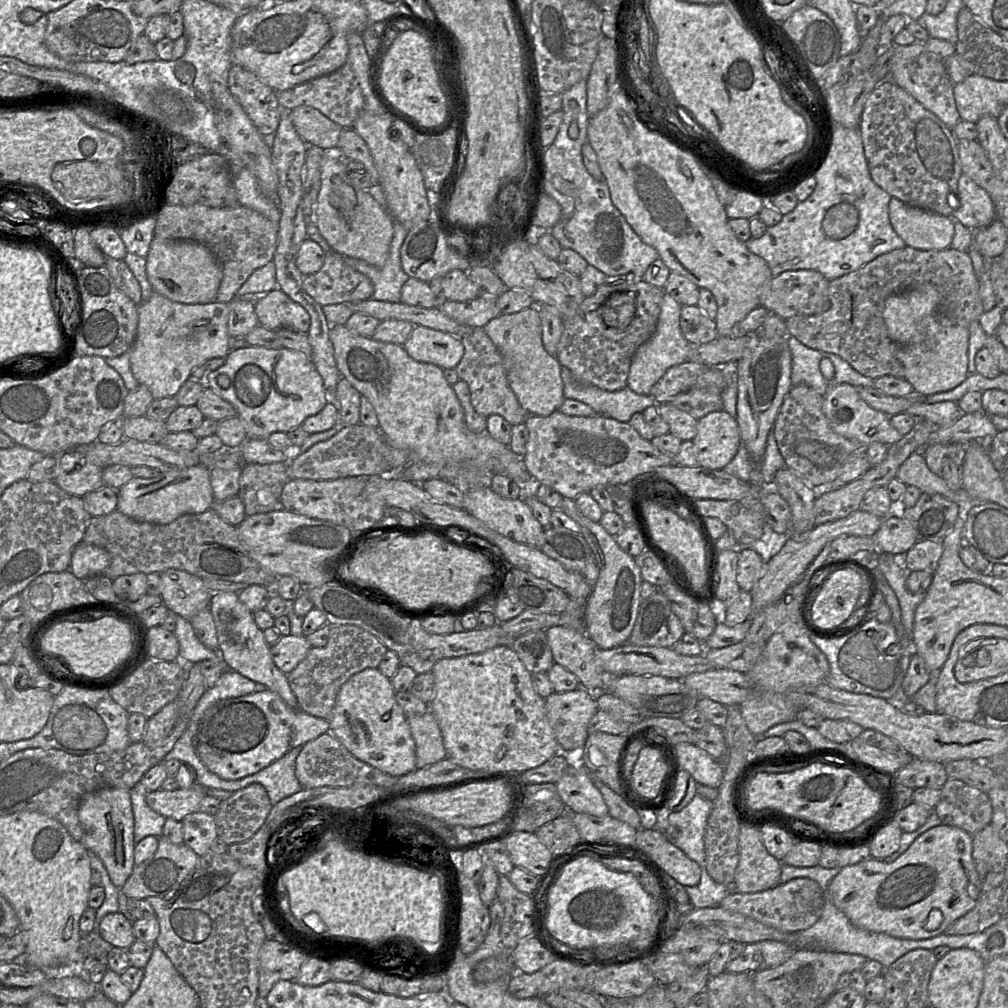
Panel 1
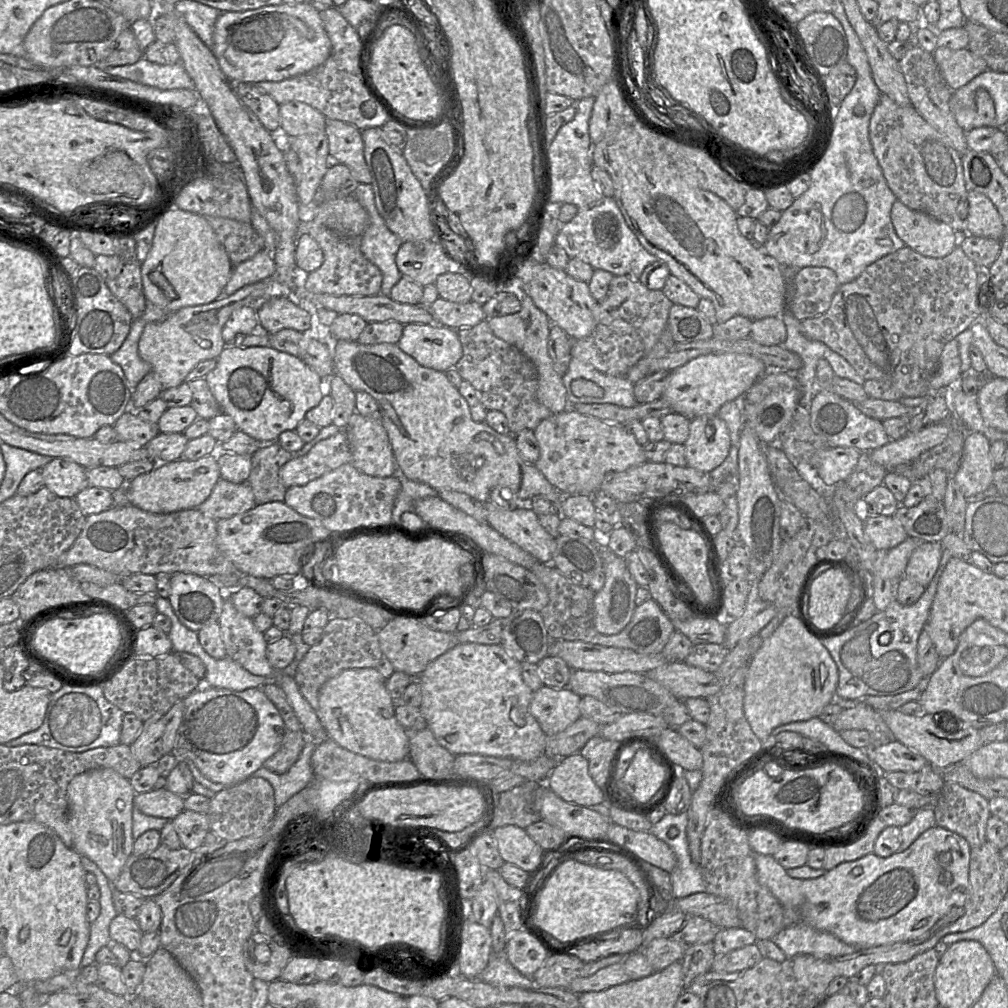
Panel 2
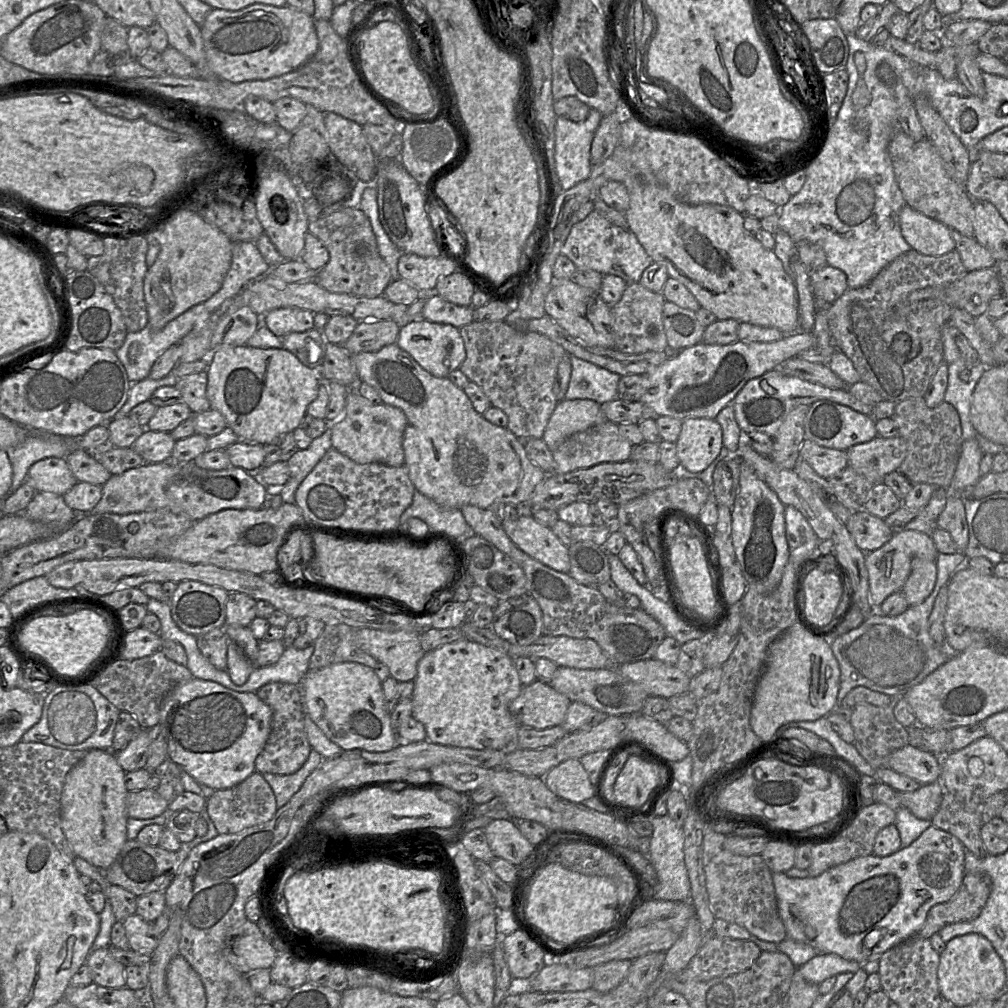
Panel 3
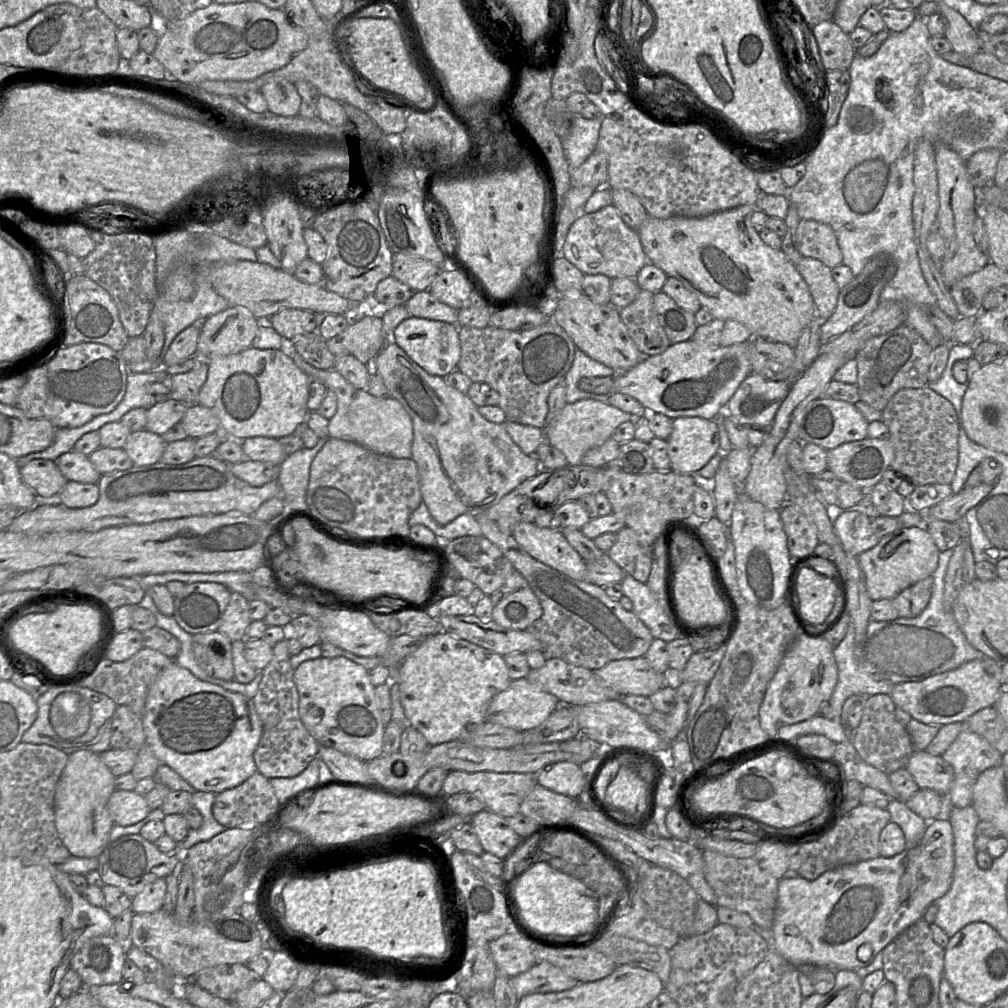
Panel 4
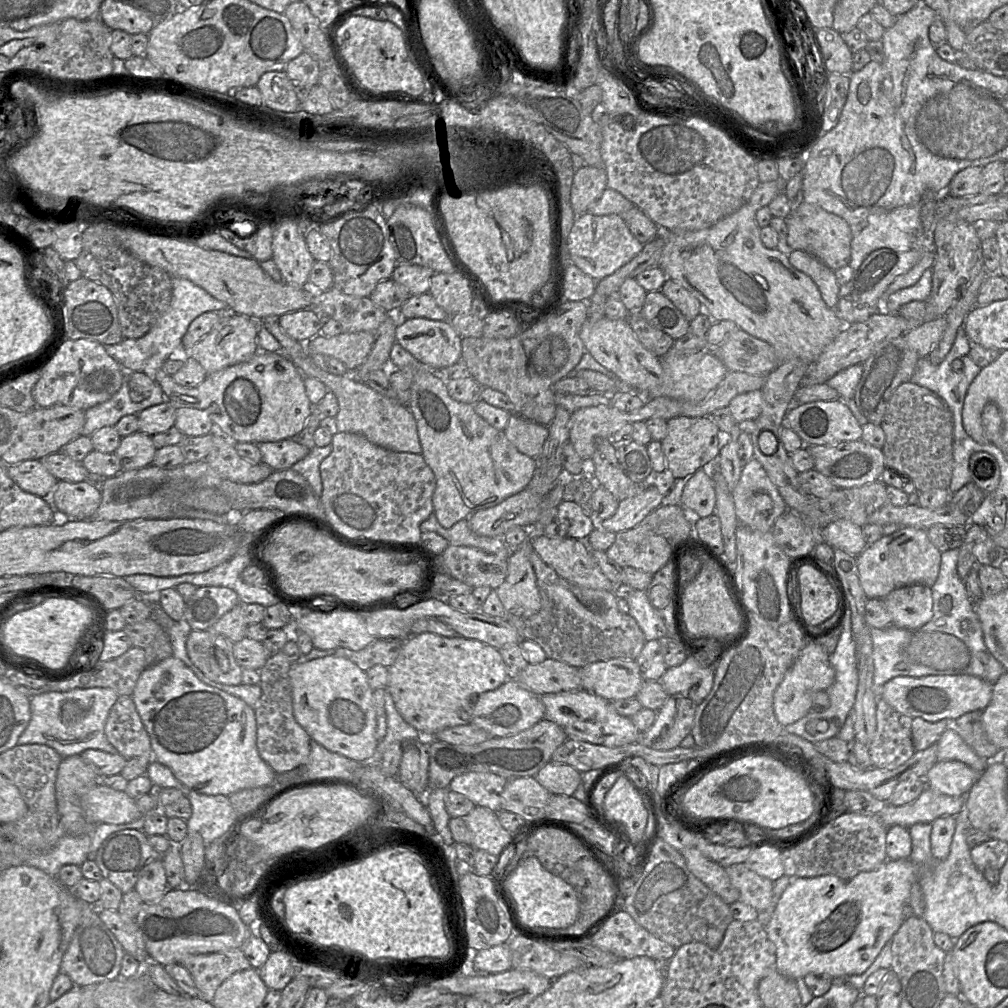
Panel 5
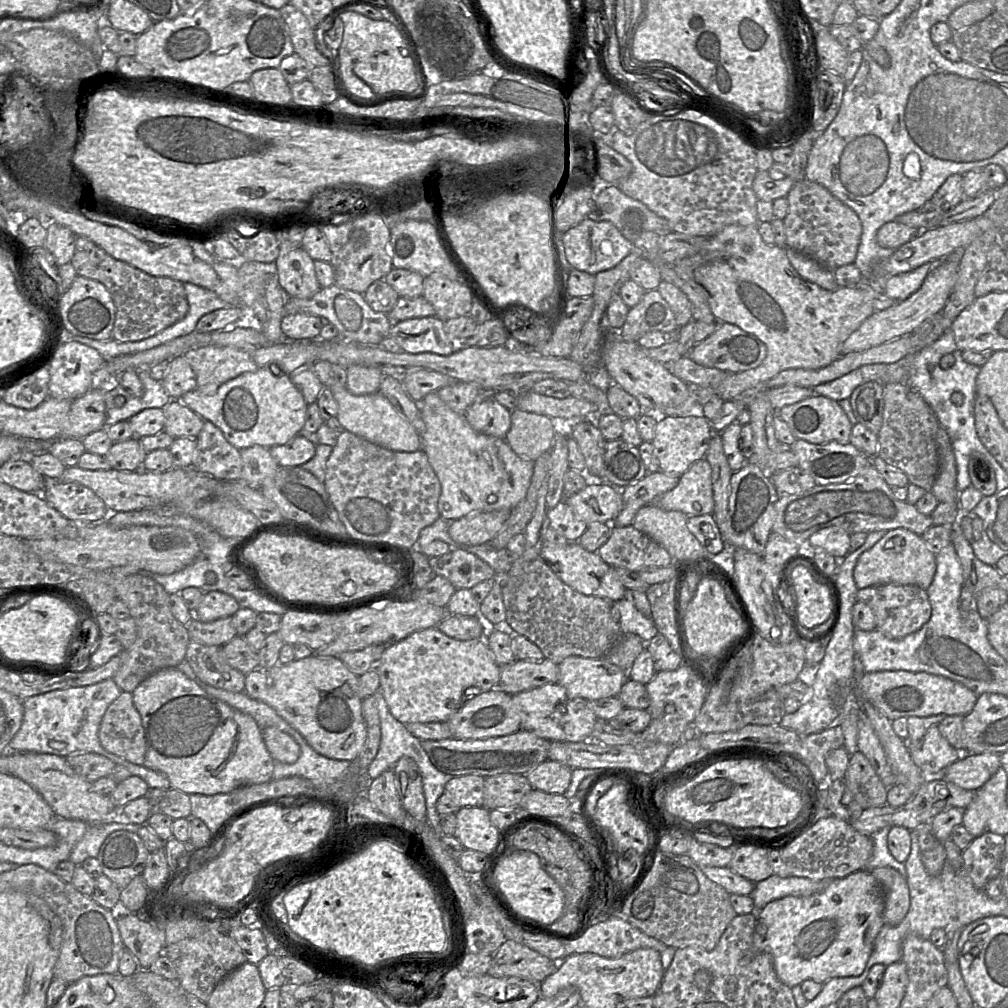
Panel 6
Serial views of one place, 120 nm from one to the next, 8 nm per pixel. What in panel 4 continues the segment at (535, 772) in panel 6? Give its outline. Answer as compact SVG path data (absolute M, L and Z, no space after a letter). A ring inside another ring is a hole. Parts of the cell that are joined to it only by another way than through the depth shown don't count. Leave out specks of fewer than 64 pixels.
M570 761L546 766L536 774L536 781L544 788L571 798L578 798L586 787L580 764Z

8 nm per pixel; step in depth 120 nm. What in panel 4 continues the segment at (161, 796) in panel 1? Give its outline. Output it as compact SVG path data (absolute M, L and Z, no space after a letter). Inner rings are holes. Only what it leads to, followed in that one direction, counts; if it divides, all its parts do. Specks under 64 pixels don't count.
M115 790L107 803L114 824L130 826L143 820L151 811L145 796L128 790Z

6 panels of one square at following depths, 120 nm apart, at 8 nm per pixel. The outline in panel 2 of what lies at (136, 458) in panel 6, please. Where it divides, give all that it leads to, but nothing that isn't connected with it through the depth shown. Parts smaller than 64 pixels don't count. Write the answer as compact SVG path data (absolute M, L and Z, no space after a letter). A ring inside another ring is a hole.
M158 433L144 447L157 465L181 459L187 443L183 433Z

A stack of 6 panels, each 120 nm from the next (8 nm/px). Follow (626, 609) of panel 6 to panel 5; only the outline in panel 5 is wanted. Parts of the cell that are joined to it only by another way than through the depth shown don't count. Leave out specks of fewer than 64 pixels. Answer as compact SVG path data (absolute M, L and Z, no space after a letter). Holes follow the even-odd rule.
M634 590L626 601L629 606L629 615L636 620L646 641L667 636L666 626L649 602L646 591Z

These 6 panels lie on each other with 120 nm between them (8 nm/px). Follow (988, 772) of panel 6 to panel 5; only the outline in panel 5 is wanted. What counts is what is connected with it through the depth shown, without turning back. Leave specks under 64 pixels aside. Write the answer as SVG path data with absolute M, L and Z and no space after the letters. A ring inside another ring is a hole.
M938 761L927 772L925 783L942 794L966 796L980 774L960 761Z

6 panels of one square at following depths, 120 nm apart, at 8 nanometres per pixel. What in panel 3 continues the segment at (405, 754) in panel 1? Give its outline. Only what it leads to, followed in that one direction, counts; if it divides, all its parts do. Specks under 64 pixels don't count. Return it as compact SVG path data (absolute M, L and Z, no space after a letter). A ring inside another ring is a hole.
M342 662L318 670L309 670L305 674L300 689L304 704L304 715L307 714L323 733L343 751L360 749L368 752L386 752L398 743L398 736L390 722L382 691L382 682L374 669L357 663Z

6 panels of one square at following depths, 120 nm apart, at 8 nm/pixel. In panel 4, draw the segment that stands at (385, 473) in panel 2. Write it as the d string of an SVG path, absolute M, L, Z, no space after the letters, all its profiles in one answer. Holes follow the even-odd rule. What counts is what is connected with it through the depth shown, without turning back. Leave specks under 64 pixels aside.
M287 347L295 364L312 380L323 383L337 396L337 411L329 420L329 438L358 443L368 450L396 459L411 458L413 423L403 405L392 397L377 398L366 390L350 384L335 370L315 368L307 363L297 352Z

